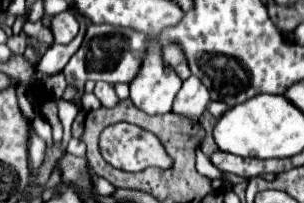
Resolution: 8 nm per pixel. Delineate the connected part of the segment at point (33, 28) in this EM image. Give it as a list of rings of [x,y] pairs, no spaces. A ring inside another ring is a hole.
[[[37,20],[37,22],[25,22],[22,31],[27,34],[27,36],[39,40],[41,44],[47,44],[47,46],[53,44],[53,34],[51,34],[49,26],[43,24],[43,20]]]

